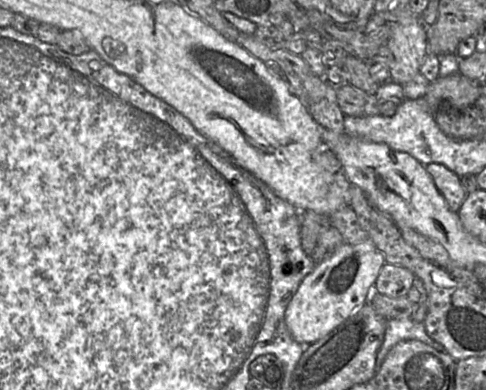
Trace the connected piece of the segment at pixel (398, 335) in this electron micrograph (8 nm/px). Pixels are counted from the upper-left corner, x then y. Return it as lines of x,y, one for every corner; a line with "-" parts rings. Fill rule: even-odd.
412,318
387,319
384,340
377,353
376,370
383,363
389,350
404,340
419,340
439,352
445,352
445,347
427,334
424,322
417,322

